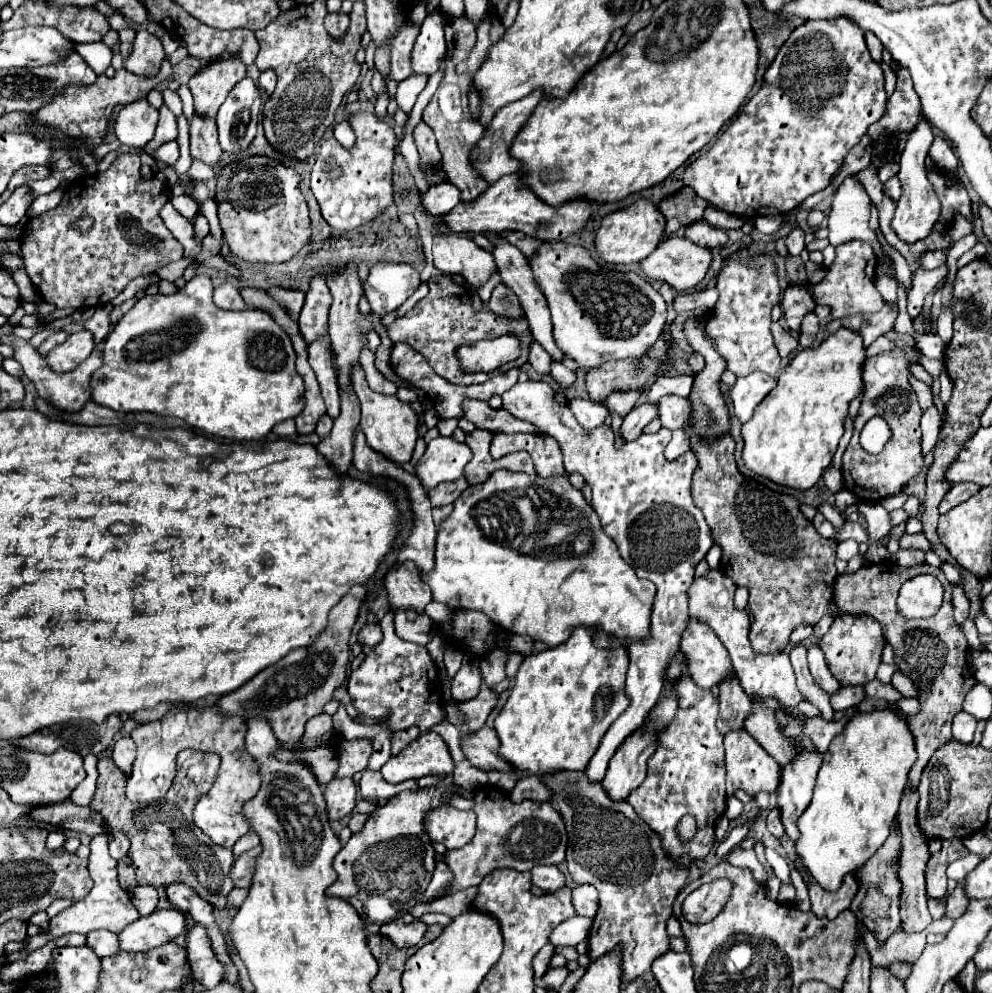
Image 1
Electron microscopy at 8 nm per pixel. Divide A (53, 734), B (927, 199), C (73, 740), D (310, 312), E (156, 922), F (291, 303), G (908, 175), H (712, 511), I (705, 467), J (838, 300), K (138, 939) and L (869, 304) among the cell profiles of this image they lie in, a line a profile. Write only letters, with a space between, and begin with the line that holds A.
A C
B G
D
E K
F
H I
J L

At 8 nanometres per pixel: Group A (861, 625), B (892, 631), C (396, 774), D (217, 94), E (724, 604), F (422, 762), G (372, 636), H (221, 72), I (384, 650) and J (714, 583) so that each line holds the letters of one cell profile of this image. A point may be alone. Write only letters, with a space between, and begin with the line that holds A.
A
B
C F
D H
E J
G
I

